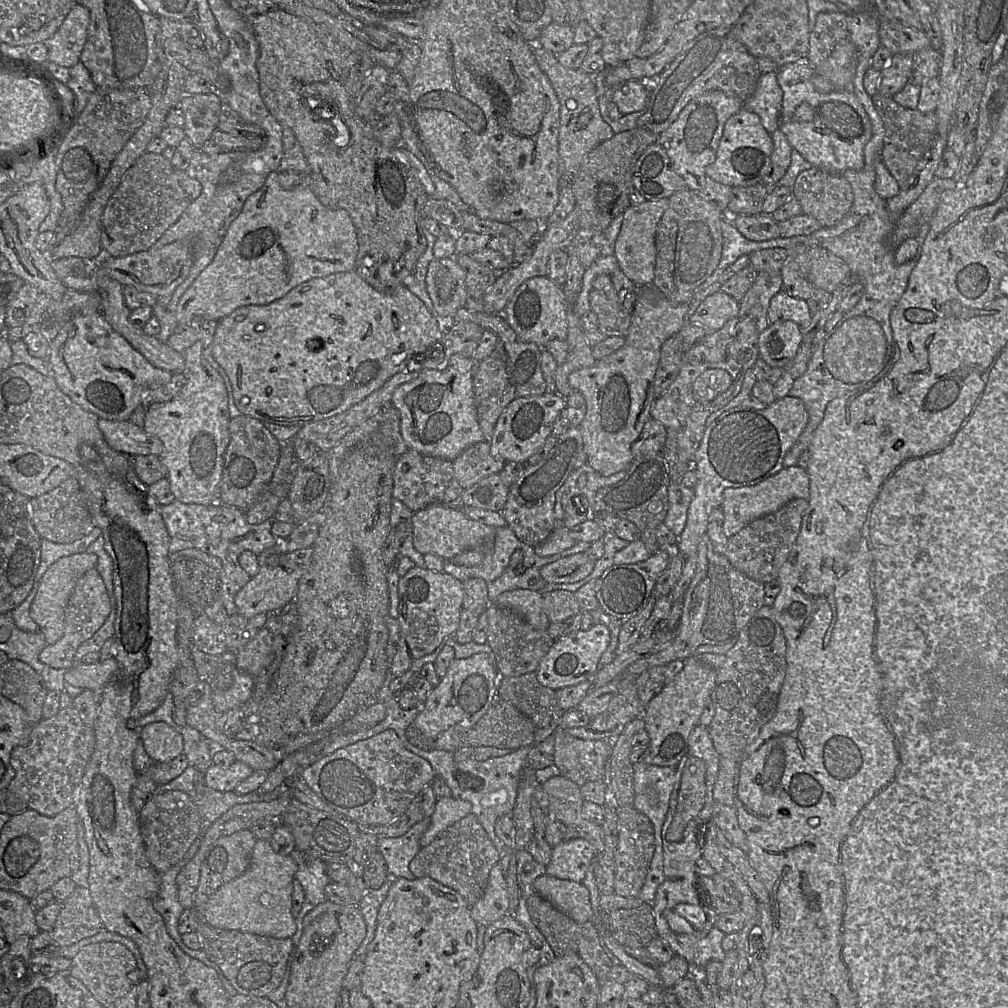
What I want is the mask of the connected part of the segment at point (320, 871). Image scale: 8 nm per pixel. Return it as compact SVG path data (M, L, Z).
M296 848L290 856L297 863L298 869L295 878L299 880L305 893L301 911L295 918L297 930L291 937L294 951L302 936L304 917L317 905L326 901L325 887L331 881L326 873L326 865L323 861L310 858Z

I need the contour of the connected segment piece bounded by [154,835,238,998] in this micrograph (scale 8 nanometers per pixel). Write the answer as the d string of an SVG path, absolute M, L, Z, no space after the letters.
M202 836L194 840L184 857L166 872L159 873L160 886L154 899L154 908L162 915L166 928L170 936L176 941L180 948L189 956L200 960L208 967L213 968L230 998L238 994L229 980L223 975L219 966L211 961L204 950L192 950L187 947L179 932L179 919L185 909L183 909L178 896L178 886L176 878L182 868L191 860L198 850L202 841Z

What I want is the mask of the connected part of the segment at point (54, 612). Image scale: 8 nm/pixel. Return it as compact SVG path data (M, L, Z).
M87 551L60 558L43 575L30 608L31 618L39 625L48 644L58 641L65 631L65 609L77 581L90 569L96 568L98 557Z

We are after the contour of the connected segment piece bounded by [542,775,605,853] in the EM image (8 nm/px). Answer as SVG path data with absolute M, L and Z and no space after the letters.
M562 775L555 776L542 784L543 791L548 800L548 816L545 839L551 847L555 847L573 838L583 838L591 843L598 853L605 848L604 830L602 825L595 824L582 816L584 799L580 786Z

